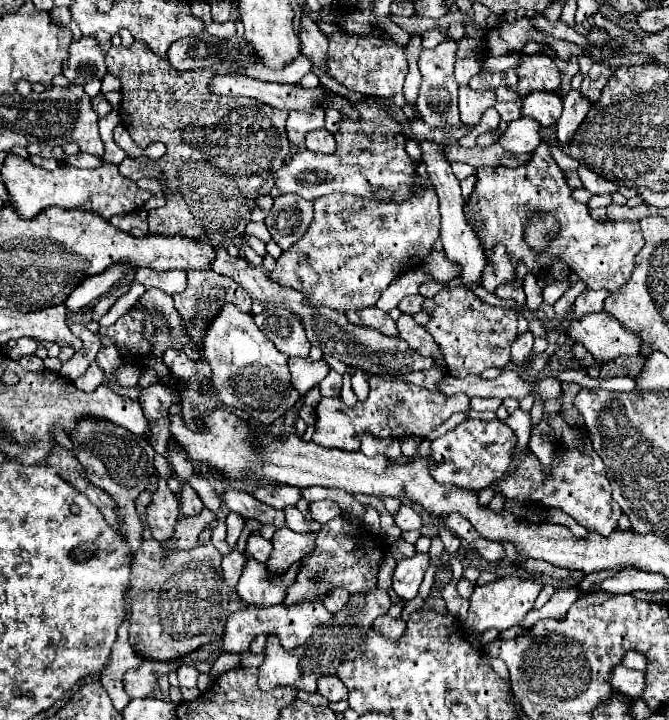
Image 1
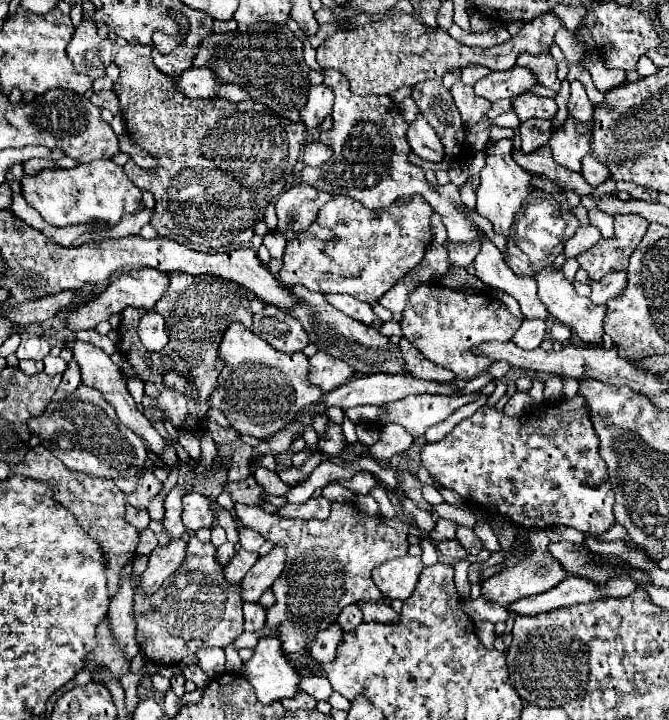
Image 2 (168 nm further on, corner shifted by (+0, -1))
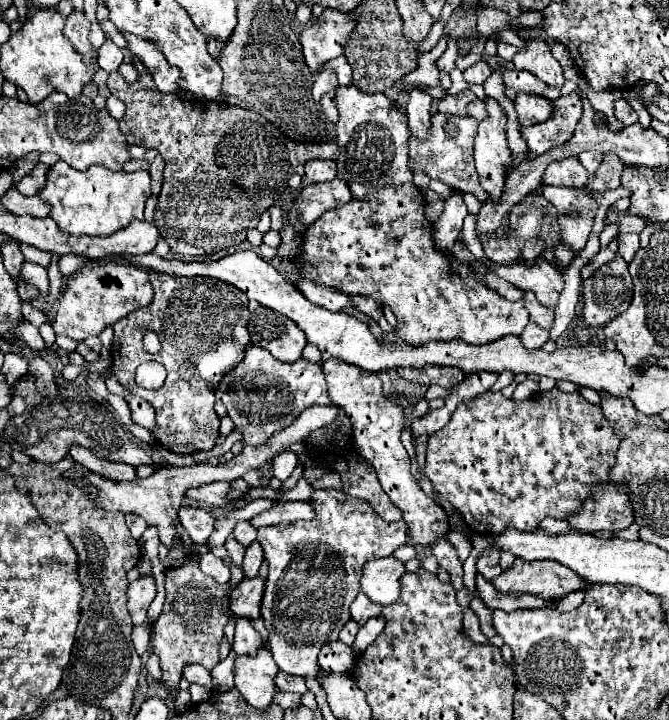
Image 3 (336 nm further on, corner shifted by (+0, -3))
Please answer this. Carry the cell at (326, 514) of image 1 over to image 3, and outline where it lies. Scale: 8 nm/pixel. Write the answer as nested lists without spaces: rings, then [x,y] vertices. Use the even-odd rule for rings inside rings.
[[[305,500],[305,502],[281,502],[277,506],[273,506],[271,510],[257,514],[251,520],[251,524],[255,528],[261,528],[261,526],[289,524],[289,522],[295,522],[295,520],[313,520],[315,516],[317,516],[315,508],[309,500]]]

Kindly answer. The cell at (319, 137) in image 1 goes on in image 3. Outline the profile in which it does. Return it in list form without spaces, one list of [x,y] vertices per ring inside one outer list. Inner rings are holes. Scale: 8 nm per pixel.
[[[313,158],[305,164],[305,180],[307,182],[329,182],[337,174],[335,160],[319,160]]]

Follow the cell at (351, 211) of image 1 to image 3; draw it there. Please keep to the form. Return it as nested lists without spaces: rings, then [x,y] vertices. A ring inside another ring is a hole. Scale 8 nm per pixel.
[[[403,184],[395,188],[387,186],[369,194],[365,200],[353,198],[351,202],[339,208],[327,210],[301,236],[299,254],[293,258],[283,258],[279,266],[281,274],[289,278],[305,276],[315,284],[335,288],[339,292],[371,296],[373,300],[391,308],[393,314],[397,316],[395,334],[409,346],[421,346],[427,342],[449,342],[449,340],[463,340],[469,344],[489,344],[507,334],[519,336],[529,322],[529,314],[521,300],[509,302],[497,292],[485,288],[481,282],[477,282],[471,265],[459,262],[452,255],[441,254],[435,248],[431,236],[431,224],[425,218],[425,198],[415,184]]]

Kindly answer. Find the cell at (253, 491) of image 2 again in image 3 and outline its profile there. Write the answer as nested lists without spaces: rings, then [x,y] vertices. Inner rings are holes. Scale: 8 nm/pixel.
[[[213,482],[213,484],[205,484],[205,486],[199,486],[199,488],[191,488],[187,490],[187,496],[195,498],[195,500],[201,500],[209,506],[229,506],[229,504],[235,504],[235,500],[229,498],[229,492],[231,492],[231,484],[229,482]]]

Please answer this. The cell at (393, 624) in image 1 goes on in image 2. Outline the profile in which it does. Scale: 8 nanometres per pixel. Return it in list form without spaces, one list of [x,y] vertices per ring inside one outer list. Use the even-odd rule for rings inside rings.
[[[379,600],[379,602],[357,602],[357,606],[363,612],[363,620],[365,622],[393,622],[399,618],[399,614],[387,604],[387,600]]]

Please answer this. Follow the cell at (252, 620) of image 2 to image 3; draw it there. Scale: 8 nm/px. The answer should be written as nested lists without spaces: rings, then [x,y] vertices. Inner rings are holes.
[[[243,616],[237,618],[237,626],[235,626],[235,642],[233,642],[233,650],[243,656],[253,656],[257,652],[257,648],[263,644],[261,634],[253,628],[251,620],[245,620]]]

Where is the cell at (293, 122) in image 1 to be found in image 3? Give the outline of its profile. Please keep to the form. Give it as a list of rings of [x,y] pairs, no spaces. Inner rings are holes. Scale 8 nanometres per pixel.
[[[323,70],[323,72],[315,72],[313,74],[313,88],[311,94],[313,98],[319,102],[327,92],[337,88],[337,76],[333,70]]]

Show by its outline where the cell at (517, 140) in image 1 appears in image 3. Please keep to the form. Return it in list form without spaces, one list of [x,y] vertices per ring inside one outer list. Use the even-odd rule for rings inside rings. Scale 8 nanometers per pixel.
[[[575,92],[553,100],[553,107],[553,116],[547,122],[521,130],[527,148],[533,154],[543,154],[555,146],[565,144],[573,136],[575,126],[583,116],[581,98]]]

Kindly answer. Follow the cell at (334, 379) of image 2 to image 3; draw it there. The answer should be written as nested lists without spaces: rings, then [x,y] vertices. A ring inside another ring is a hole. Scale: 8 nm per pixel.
[[[329,360],[323,364],[323,374],[329,386],[329,398],[337,406],[345,410],[353,424],[355,450],[371,462],[375,468],[379,482],[391,502],[403,512],[403,520],[409,526],[409,534],[415,544],[431,544],[435,538],[445,536],[449,530],[445,510],[429,498],[421,486],[415,482],[411,474],[411,460],[407,450],[401,444],[401,428],[403,428],[403,408],[383,398],[381,380],[375,372],[361,370],[353,364],[345,364],[341,360]]]

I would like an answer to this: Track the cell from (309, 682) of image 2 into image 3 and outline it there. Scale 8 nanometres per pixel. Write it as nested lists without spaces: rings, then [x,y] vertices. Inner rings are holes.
[[[279,672],[275,678],[275,684],[283,692],[297,692],[297,694],[307,694],[307,684],[301,676],[289,676],[285,672]]]

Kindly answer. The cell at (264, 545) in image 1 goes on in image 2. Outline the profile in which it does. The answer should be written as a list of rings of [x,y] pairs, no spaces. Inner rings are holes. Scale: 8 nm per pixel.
[[[239,528],[239,544],[241,544],[241,548],[245,548],[245,550],[253,550],[253,552],[257,552],[259,550],[259,546],[263,544],[265,540],[261,538],[261,534],[257,534],[255,530],[251,530],[251,528]]]

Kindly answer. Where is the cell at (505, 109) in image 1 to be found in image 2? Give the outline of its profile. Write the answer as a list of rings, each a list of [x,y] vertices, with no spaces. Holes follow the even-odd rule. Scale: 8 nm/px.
[[[497,100],[497,102],[493,102],[491,108],[487,110],[485,118],[487,118],[489,122],[493,122],[501,112],[507,112],[507,110],[511,110],[511,100]]]

